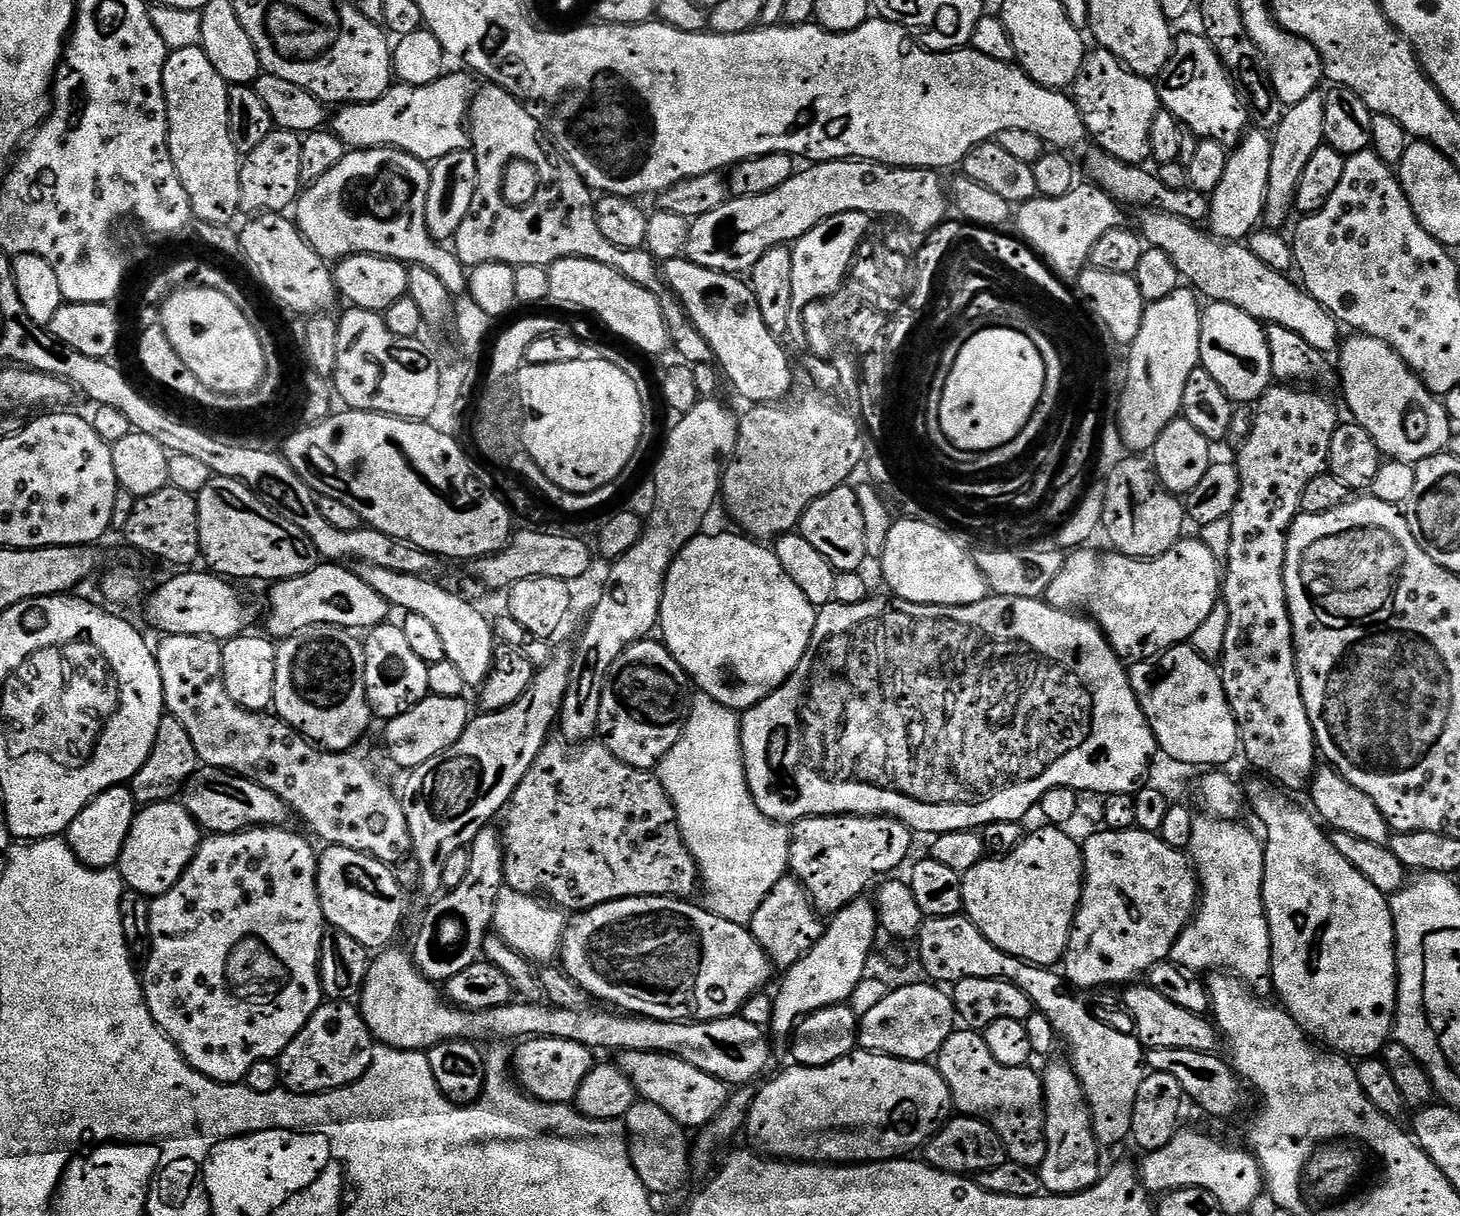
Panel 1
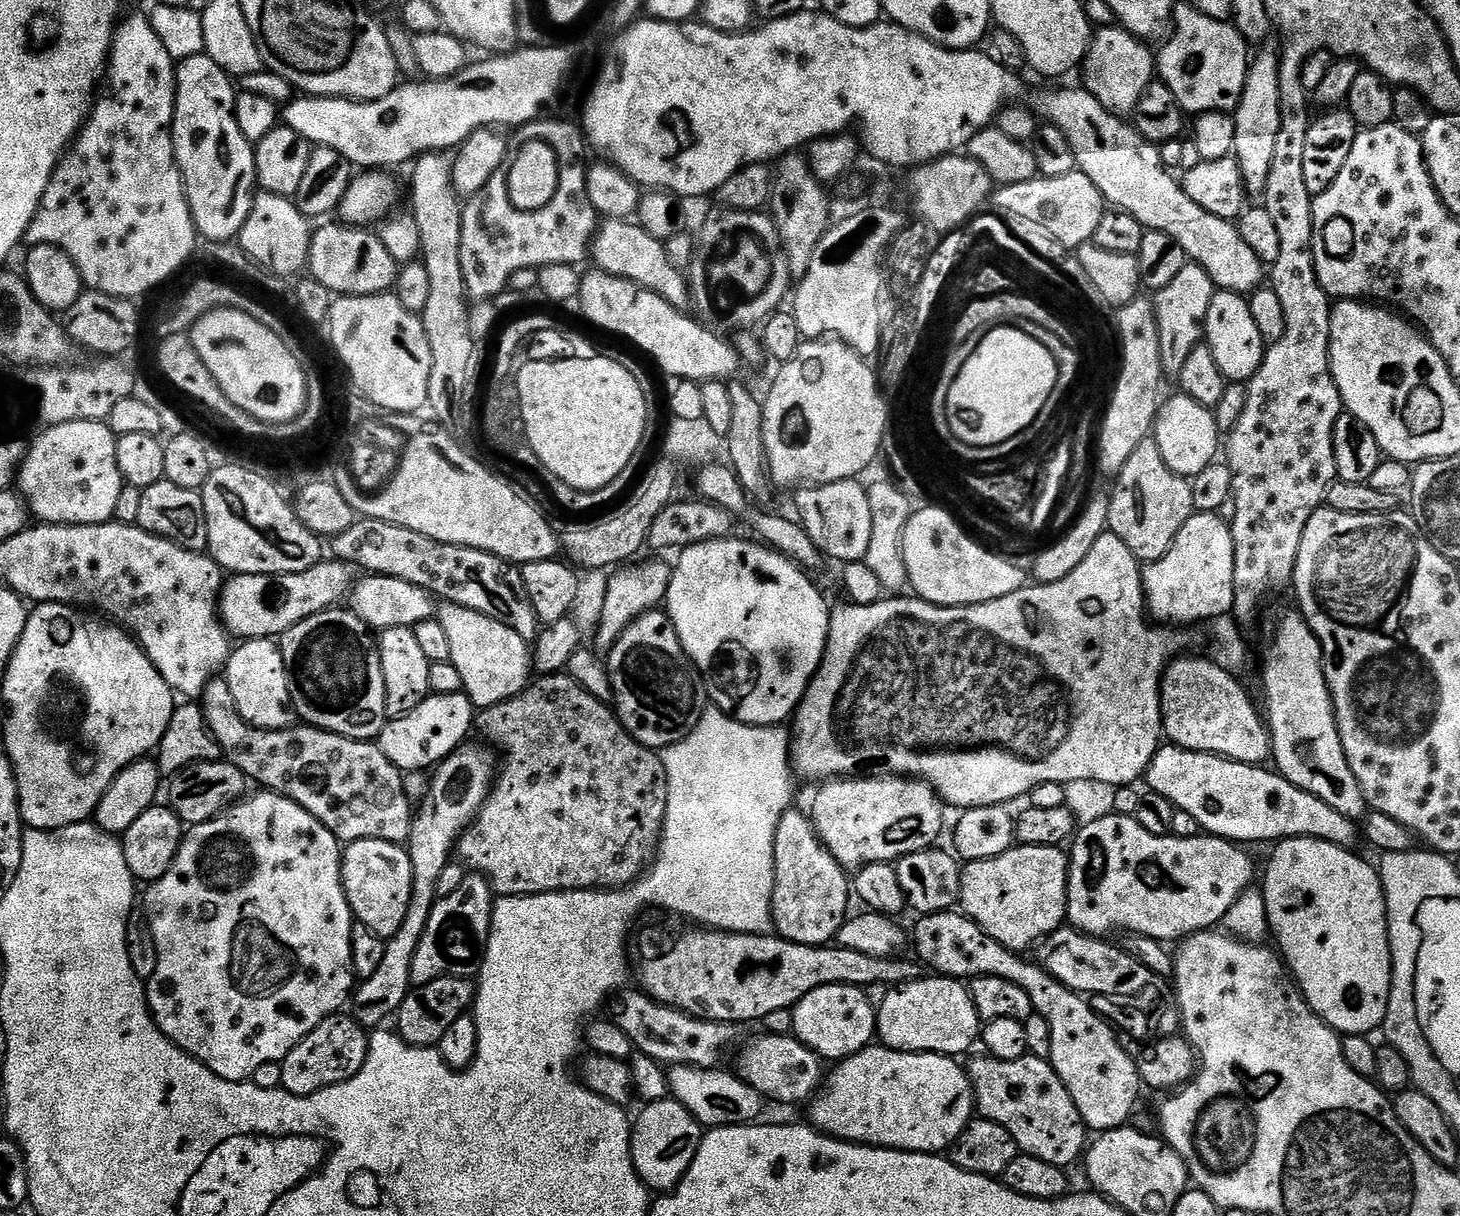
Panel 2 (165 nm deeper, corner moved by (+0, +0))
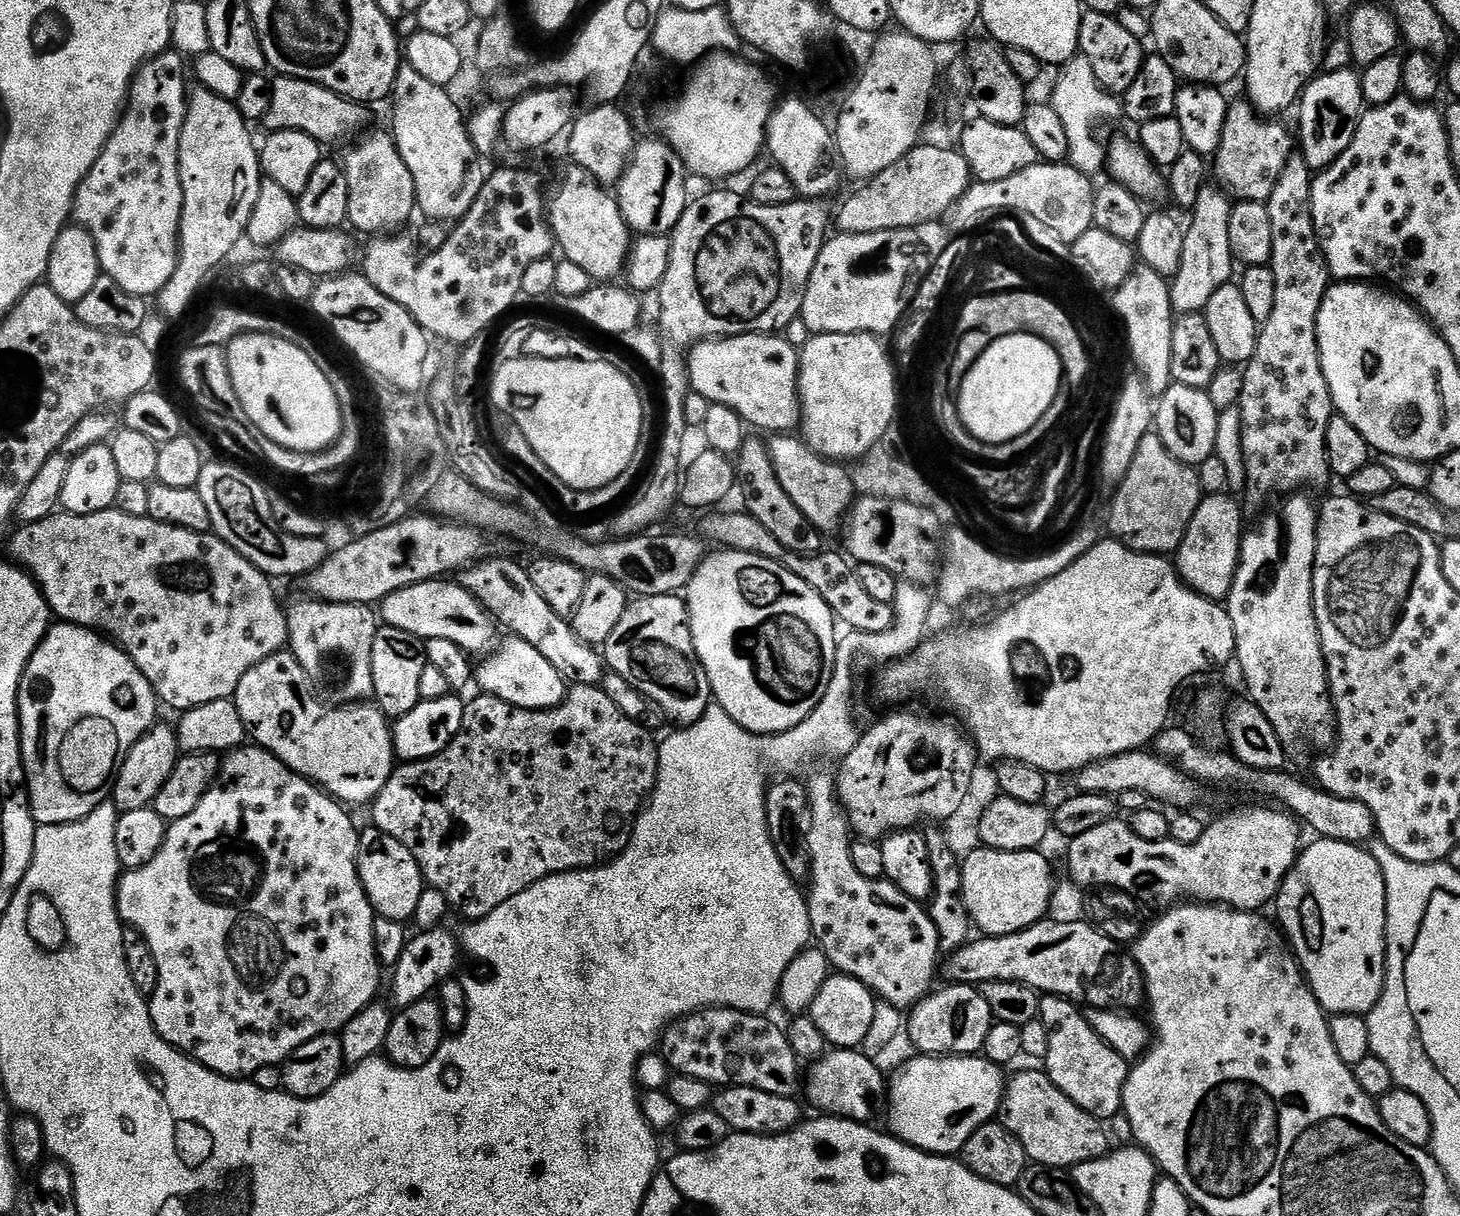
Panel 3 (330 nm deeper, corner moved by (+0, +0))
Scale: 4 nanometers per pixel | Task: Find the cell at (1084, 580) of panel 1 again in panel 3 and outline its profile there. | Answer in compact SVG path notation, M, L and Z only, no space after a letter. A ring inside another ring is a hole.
M1208 494L1201 499L1180 547L1174 553L1174 563L1180 579L1199 596L1217 602L1227 597L1234 582L1236 567L1240 564L1240 542L1246 528L1240 517L1239 506L1230 498L1232 496L1220 495L1224 494Z

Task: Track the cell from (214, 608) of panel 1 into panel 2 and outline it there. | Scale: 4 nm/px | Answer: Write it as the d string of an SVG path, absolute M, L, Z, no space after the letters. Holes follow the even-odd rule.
M335 558L321 559L320 563L310 566L310 570L287 572L281 576L232 574L220 590L220 623L233 637L240 636L236 638L241 641L279 638L298 626L298 622L337 607L353 583L353 569Z

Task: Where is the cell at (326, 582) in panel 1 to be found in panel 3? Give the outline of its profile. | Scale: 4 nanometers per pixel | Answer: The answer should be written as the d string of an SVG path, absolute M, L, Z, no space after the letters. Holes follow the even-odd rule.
M448 578L427 580L421 584L406 586L394 594L390 594L378 605L379 619L389 628L406 630L406 634L418 637L421 642L446 638L446 642L454 642L462 651L471 654L473 657L483 657L497 647L496 632L498 633L498 625L489 616L485 608L464 589L463 583L451 584L450 581L451 579Z

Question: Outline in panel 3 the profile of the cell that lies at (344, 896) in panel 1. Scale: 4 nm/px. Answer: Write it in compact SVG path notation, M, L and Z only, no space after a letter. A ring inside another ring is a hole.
M368 826L368 829L360 832L356 865L366 898L377 917L382 920L411 921L414 910L418 910L418 898L422 898L426 887L414 854L410 854L410 850L406 850L398 838L378 831L375 826Z

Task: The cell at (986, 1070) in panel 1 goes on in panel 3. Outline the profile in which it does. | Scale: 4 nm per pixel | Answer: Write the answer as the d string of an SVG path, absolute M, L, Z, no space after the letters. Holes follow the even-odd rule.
M1044 1070L1020 1072L1013 1080L1011 1077L1007 1081L1002 1105L1002 1122L1010 1130L1010 1134L1014 1134L1014 1138L1018 1138L1018 1142L1022 1142L1029 1161L1033 1165L1043 1166L1048 1170L1056 1170L1052 1168L1068 1170L1087 1160L1097 1160L1110 1148L1108 1136L1104 1133L1105 1125L1086 1110L1079 1108L1073 1100L1066 1098L1066 1094L1062 1094L1062 1090L1058 1090L1058 1086L1054 1086L1054 1082Z

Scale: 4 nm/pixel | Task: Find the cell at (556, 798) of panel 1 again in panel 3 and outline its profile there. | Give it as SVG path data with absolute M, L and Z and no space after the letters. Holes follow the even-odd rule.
M595 684L571 685L563 702L556 708L519 708L502 702L502 698L497 696L476 694L472 701L469 699L465 703L462 726L450 746L446 746L446 750L428 760L401 763L393 771L386 786L382 786L382 790L370 805L371 823L378 831L398 838L398 842L402 842L402 846L406 846L406 850L414 854L424 875L425 885L441 892L449 909L456 911L457 908L468 922L484 920L491 912L498 910L502 902L522 894L522 890L534 886L539 880L545 880L547 876L557 876L560 872L579 872L581 868L594 868L616 859L623 852L632 837L637 816L651 797L652 789L656 787L660 754L657 741L652 740L655 740L653 733L638 722L630 722L630 718L626 718L626 714L622 714L622 710L618 710L618 706L610 702L603 687Z

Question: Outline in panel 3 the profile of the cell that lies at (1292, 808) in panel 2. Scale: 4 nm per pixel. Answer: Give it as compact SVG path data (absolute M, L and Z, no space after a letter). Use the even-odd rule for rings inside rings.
M1151 751L1127 752L1111 756L1106 760L1097 760L1095 764L1086 766L1075 773L1077 789L1080 792L1099 792L1106 796L1119 798L1126 790L1142 790L1149 801L1165 800L1168 804L1178 804L1181 809L1189 809L1196 800L1198 785L1179 768L1162 760ZM1149 752L1149 753L1148 753Z

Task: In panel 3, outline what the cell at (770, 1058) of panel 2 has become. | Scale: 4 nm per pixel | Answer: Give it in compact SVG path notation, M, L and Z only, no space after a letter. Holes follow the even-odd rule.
M842 1048L825 1051L819 1060L806 1072L806 1092L808 1100L824 1116L838 1116L846 1120L857 1120L868 1124L876 1112L886 1108L886 1076L880 1073L881 1065L864 1055L863 1051Z

